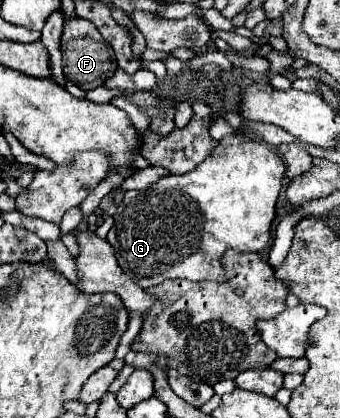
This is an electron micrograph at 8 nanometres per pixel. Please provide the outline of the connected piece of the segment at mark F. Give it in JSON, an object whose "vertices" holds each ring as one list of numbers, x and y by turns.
{"vertices":[[71,17,65,21,63,35,61,35,61,53,63,53,65,77,85,91,103,85,117,69,115,53,113,53,111,45,101,37,101,33,97,31,97,27,91,21,85,21,79,17]]}

